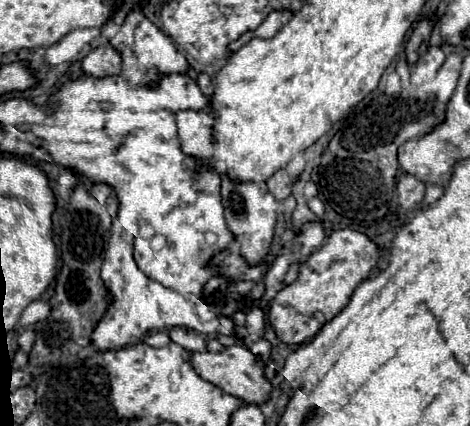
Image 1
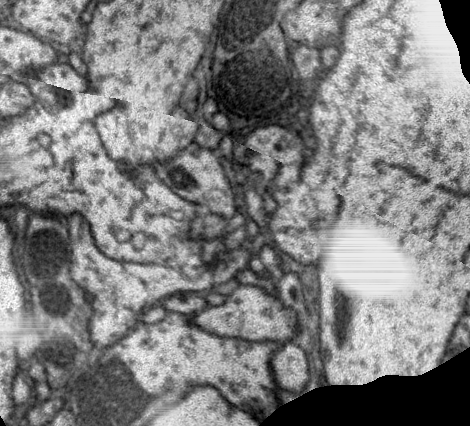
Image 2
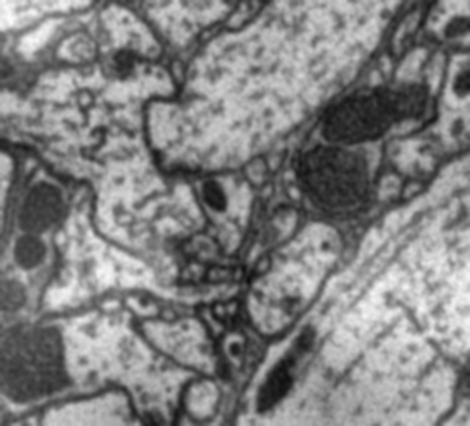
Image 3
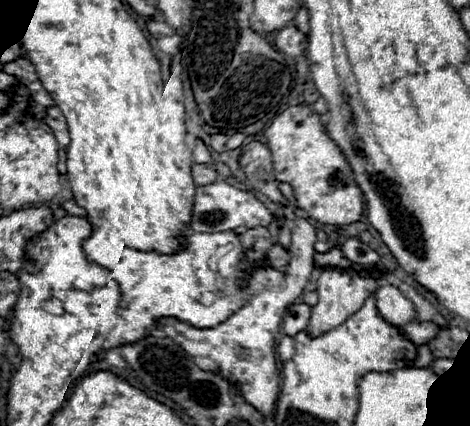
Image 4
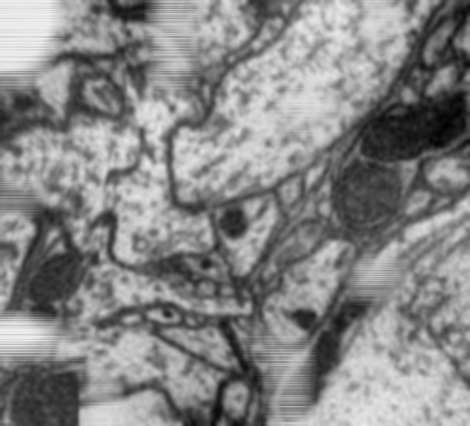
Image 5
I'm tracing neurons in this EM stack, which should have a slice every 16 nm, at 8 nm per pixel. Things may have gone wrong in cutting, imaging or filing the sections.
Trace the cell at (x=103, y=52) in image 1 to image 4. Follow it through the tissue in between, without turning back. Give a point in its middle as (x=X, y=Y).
(x=2, y=290)

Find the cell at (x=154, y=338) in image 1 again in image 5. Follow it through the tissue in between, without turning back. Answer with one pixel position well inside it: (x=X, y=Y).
(x=130, y=319)

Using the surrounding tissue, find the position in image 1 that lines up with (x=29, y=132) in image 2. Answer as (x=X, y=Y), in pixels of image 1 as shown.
(x=95, y=94)

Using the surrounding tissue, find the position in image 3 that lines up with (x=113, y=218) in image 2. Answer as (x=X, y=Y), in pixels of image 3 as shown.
(x=123, y=199)

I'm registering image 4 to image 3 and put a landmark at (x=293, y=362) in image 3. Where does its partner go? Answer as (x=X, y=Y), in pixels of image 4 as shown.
(x=398, y=207)

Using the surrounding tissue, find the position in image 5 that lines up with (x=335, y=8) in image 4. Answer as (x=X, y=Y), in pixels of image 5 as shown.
(x=458, y=226)

